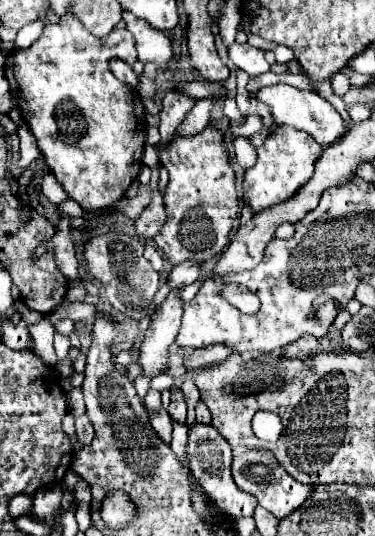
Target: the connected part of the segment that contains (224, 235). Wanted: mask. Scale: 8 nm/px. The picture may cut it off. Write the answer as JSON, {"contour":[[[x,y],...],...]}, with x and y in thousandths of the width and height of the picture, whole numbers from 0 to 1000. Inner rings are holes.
{"contour":[[[555,233],[523,252],[464,248],[459,263],[432,274],[411,271],[421,300],[448,315],[453,338],[437,360],[443,416],[411,442],[421,465],[464,494],[485,487],[560,487],[608,457],[608,438],[635,405],[640,379],[629,360],[629,326],[613,308],[613,285],[597,263],[597,244]]]}

